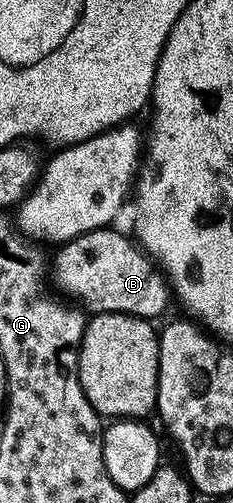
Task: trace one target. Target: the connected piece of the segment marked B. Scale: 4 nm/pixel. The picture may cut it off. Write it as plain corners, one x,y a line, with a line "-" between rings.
95,228
64,243
58,250
51,264
53,284
60,288
62,295
79,299
78,303
90,313
129,313
131,316
153,320
171,303
170,283
165,275
149,255
129,236
127,238
117,231
117,228

